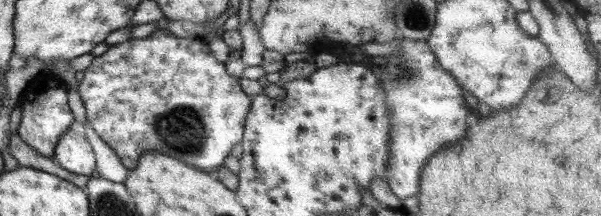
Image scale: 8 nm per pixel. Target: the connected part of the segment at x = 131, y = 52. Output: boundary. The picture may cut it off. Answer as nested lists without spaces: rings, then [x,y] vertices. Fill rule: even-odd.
[[[162,25],[147,37],[133,37],[131,40],[123,41],[121,44],[111,45],[105,54],[95,57],[92,60],[92,64],[83,71],[83,79],[79,83],[78,91],[86,108],[86,120],[95,129],[97,135],[117,153],[123,166],[126,166],[128,169],[134,169],[142,154],[149,152],[149,150],[155,150],[155,152],[163,152],[167,156],[175,156],[175,158],[183,160],[185,164],[191,164],[191,166],[195,166],[199,170],[211,172],[211,170],[214,171],[225,164],[225,158],[231,154],[236,144],[240,144],[245,134],[245,119],[250,110],[252,100],[241,89],[241,85],[239,84],[240,79],[229,74],[227,69],[225,69],[225,63],[213,57],[205,40],[202,38],[177,37],[165,25]]]

